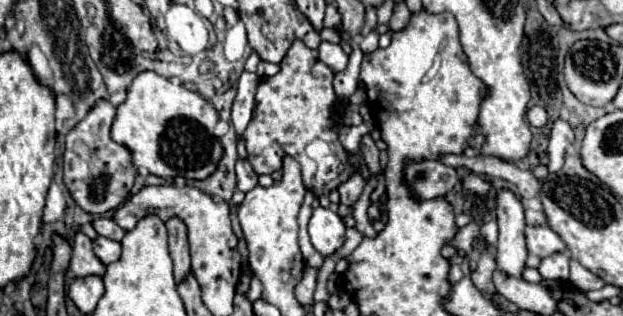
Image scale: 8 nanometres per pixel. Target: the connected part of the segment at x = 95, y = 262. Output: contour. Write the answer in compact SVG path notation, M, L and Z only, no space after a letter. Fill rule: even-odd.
M77 233L73 239L73 255L69 261L69 271L75 277L103 275L105 273L105 265L93 255L91 239L83 233Z

